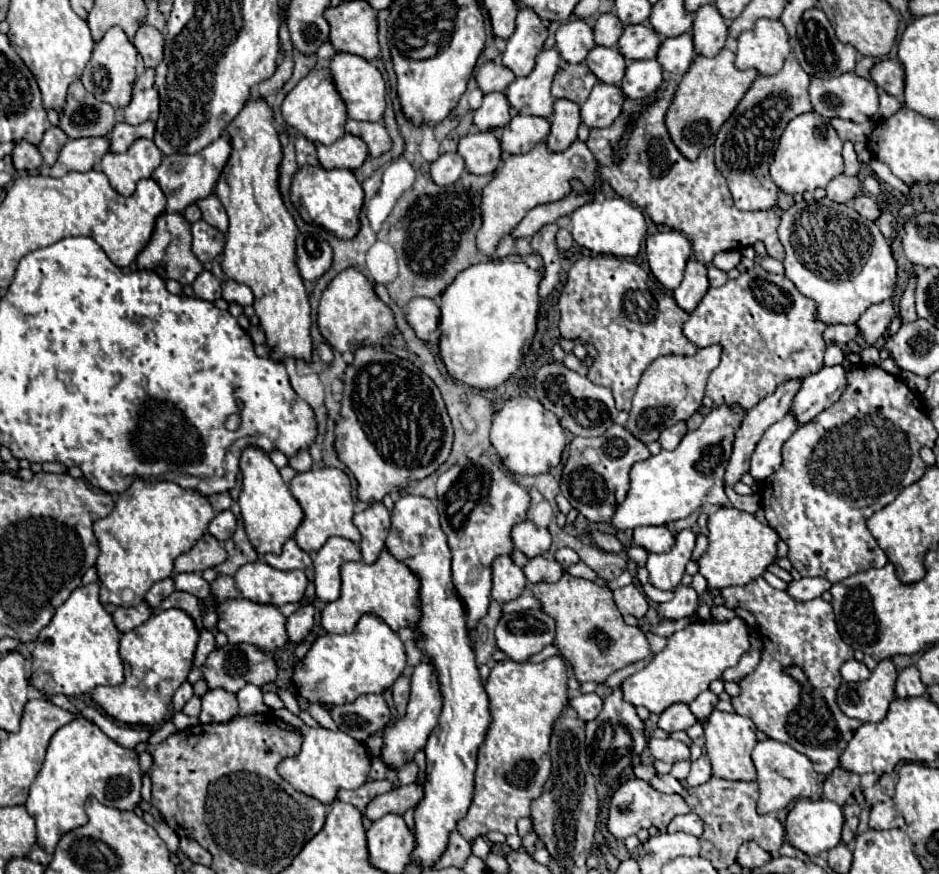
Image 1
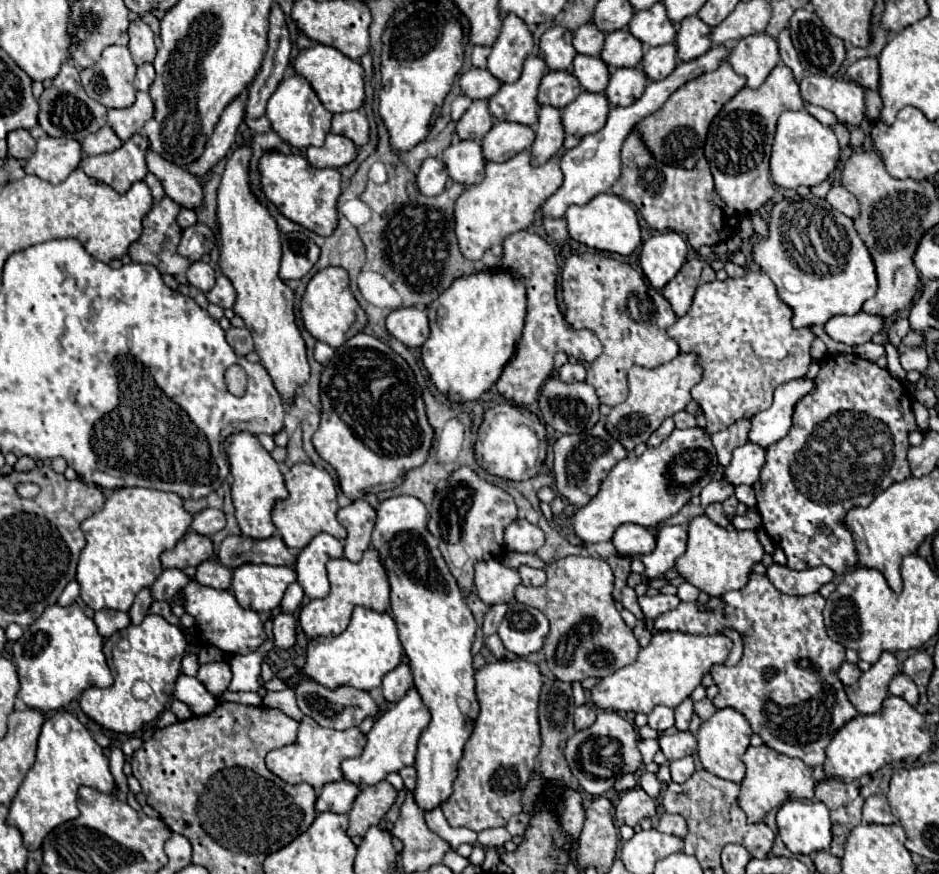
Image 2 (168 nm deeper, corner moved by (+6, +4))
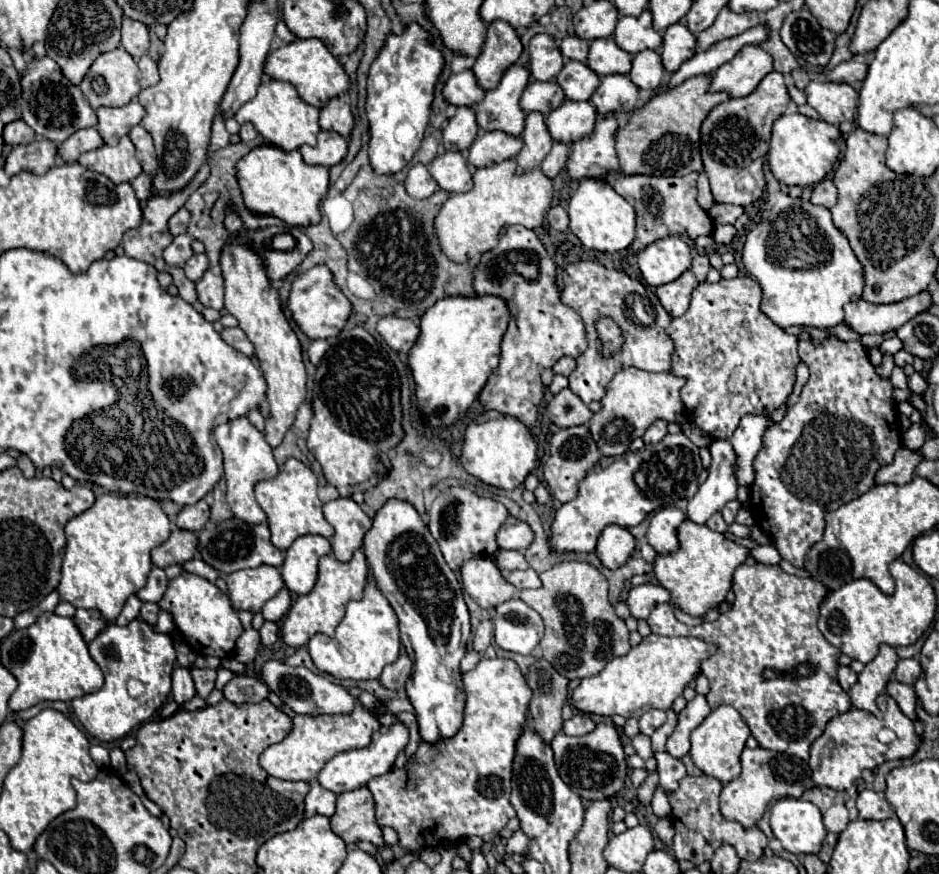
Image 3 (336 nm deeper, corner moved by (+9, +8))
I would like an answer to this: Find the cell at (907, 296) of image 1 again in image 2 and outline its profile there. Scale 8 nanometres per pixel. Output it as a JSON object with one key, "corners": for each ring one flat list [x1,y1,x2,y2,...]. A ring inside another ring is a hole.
{"corners":[[896,319,896,321,892,321,892,323,888,325,888,341,890,341,894,347,898,347,898,343,902,341,902,337,904,337,908,331,910,331,908,321,906,321,906,319]]}

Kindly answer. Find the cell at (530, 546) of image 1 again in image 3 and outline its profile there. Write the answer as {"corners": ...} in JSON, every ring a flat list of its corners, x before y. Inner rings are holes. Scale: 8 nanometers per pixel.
{"corners":[[517,517,507,519,497,533,497,543,501,549,525,551,533,543,533,539,535,539,535,533,531,531,531,527]]}

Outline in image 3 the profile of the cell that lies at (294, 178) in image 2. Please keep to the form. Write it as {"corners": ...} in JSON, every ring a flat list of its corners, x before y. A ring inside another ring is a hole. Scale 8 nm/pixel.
{"corners":[[259,145,239,161,239,187,253,213,273,215,289,225,317,225,321,221,319,201,329,189,329,171,321,165,307,165,299,151,283,151,275,145]]}

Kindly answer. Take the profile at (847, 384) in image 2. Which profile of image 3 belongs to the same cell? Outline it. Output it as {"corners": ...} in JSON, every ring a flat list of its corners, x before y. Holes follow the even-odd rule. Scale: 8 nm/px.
{"corners":[[831,337,817,347,809,341,801,341,799,355,801,361,807,363,811,375,803,385,799,401,787,409,783,421,765,431,763,447,753,461,755,481,751,485,749,509,757,527,761,525,761,531,773,537,781,557,795,567,805,567,809,549,823,539,825,515,875,487,877,471,891,465,895,451,901,447,901,433,893,385,889,379,877,375,867,349,859,341,845,343]]}

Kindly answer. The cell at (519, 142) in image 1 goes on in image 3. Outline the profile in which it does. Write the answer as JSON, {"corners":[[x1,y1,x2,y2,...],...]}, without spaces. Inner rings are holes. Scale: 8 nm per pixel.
{"corners":[[485,131,469,147,467,161,475,167,487,167,493,163,507,161,515,157,523,147,523,139,503,133,503,131]]}

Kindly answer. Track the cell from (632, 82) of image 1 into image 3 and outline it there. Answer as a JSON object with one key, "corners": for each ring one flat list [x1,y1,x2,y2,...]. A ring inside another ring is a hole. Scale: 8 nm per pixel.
{"corners":[[605,75,601,85,591,97,591,103,597,107,601,115,627,115,637,107,639,87,629,79,629,75]]}

